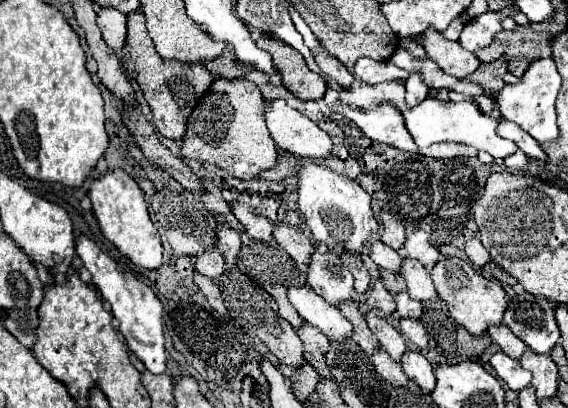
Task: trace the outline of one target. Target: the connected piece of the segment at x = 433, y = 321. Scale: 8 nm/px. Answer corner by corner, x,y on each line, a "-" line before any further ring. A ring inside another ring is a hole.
435,298
435,300
429,300
429,302
423,302
423,314
419,318
425,326
425,330
429,332
431,340
429,340
429,346
425,350
421,350
421,354
433,364
433,366
443,366
443,364
461,364
461,362
467,362
467,360
475,360
479,358
489,346
491,346
491,336
489,334
483,334
483,336
471,336
461,324
457,324
455,320
451,320
449,312
447,312
447,306
443,304
441,298

